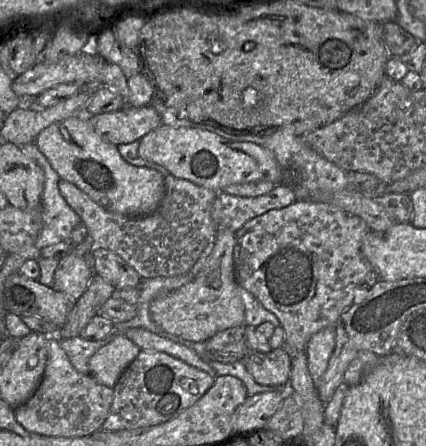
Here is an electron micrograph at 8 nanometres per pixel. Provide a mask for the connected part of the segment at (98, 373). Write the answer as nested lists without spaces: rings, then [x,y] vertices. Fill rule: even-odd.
[[[118,334],[90,358],[90,374],[101,385],[113,389],[140,351],[124,334]]]

